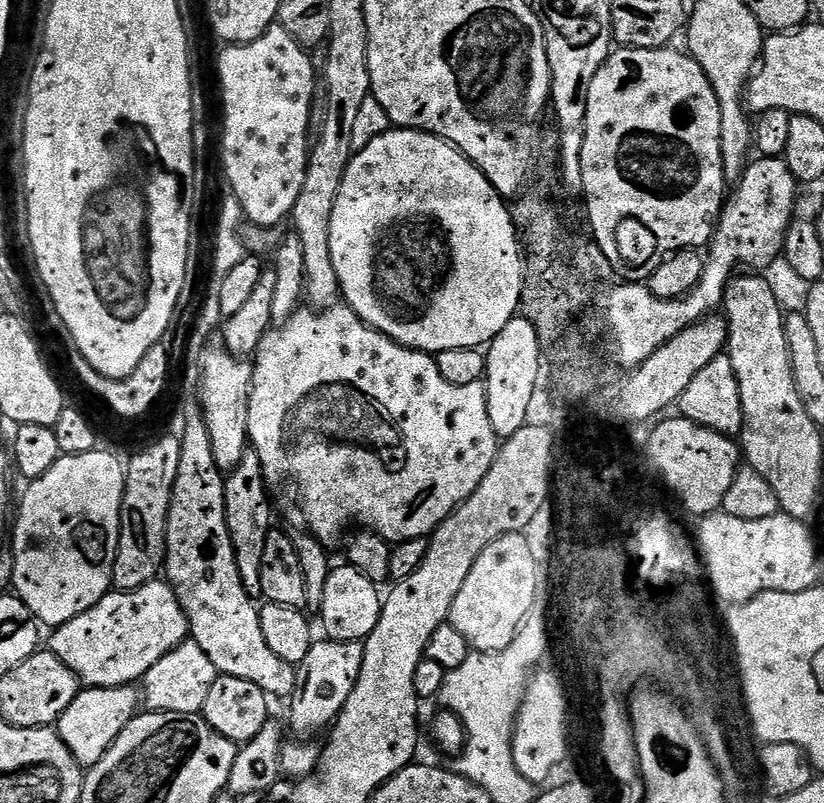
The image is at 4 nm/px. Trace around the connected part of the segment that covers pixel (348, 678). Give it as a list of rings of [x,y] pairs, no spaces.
[[[320,638],[313,643],[310,654],[306,654],[304,661],[296,668],[296,691],[290,697],[294,731],[323,733],[331,729],[358,682],[363,657],[364,646],[359,640],[342,642]]]

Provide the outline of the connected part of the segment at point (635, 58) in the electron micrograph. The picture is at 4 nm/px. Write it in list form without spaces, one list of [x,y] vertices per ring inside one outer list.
[[[676,46],[666,48],[651,48],[650,50],[642,50],[641,48],[621,48],[617,47],[610,55],[608,61],[602,66],[602,70],[598,70],[598,74],[594,74],[594,82],[590,82],[590,90],[588,91],[588,105],[586,106],[586,126],[584,127],[584,141],[582,142],[582,182],[584,183],[582,195],[588,203],[588,220],[592,223],[592,232],[594,242],[602,250],[602,254],[606,254],[608,259],[608,267],[613,273],[617,272],[620,278],[628,282],[646,282],[654,274],[654,270],[658,270],[658,266],[662,266],[662,262],[668,259],[673,252],[683,252],[685,250],[700,250],[711,241],[716,235],[716,226],[720,222],[720,214],[724,210],[726,203],[726,181],[724,179],[724,171],[722,170],[722,150],[720,149],[720,131],[722,130],[722,122],[720,121],[720,111],[718,110],[718,98],[714,94],[714,90],[710,86],[710,82],[706,78],[706,74],[702,70],[702,66],[698,66],[698,62],[693,56],[689,56],[687,51],[676,49]]]

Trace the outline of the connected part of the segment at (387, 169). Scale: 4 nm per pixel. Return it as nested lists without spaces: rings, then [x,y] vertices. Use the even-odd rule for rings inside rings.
[[[396,128],[395,130],[389,130],[386,134],[374,138],[374,142],[370,142],[370,146],[366,146],[361,152],[353,155],[350,166],[342,178],[342,190],[338,190],[338,202],[334,202],[334,214],[330,218],[330,258],[334,258],[334,270],[338,270],[338,282],[340,283],[340,295],[343,303],[349,304],[358,314],[358,318],[362,318],[364,323],[370,325],[371,328],[378,329],[382,334],[386,334],[394,342],[398,342],[402,346],[416,348],[420,352],[435,354],[442,350],[487,346],[500,333],[502,326],[506,326],[506,322],[513,320],[520,312],[520,295],[524,289],[526,256],[522,251],[522,244],[518,239],[516,223],[512,220],[512,214],[505,197],[496,191],[496,187],[486,178],[486,174],[482,174],[482,170],[478,170],[478,166],[471,164],[453,144],[447,144],[444,140],[439,140],[437,136],[431,136],[429,132],[422,132],[415,128]]]

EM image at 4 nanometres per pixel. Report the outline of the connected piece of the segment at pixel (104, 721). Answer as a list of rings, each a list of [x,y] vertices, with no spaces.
[[[125,686],[123,688],[90,688],[85,687],[74,698],[74,702],[70,702],[66,718],[61,719],[58,724],[58,731],[62,742],[70,750],[70,754],[74,754],[76,761],[80,763],[81,768],[87,770],[93,768],[104,755],[110,750],[110,746],[118,738],[118,734],[122,734],[122,730],[131,722],[133,716],[137,715],[136,698],[138,702],[138,692],[135,687]]]

